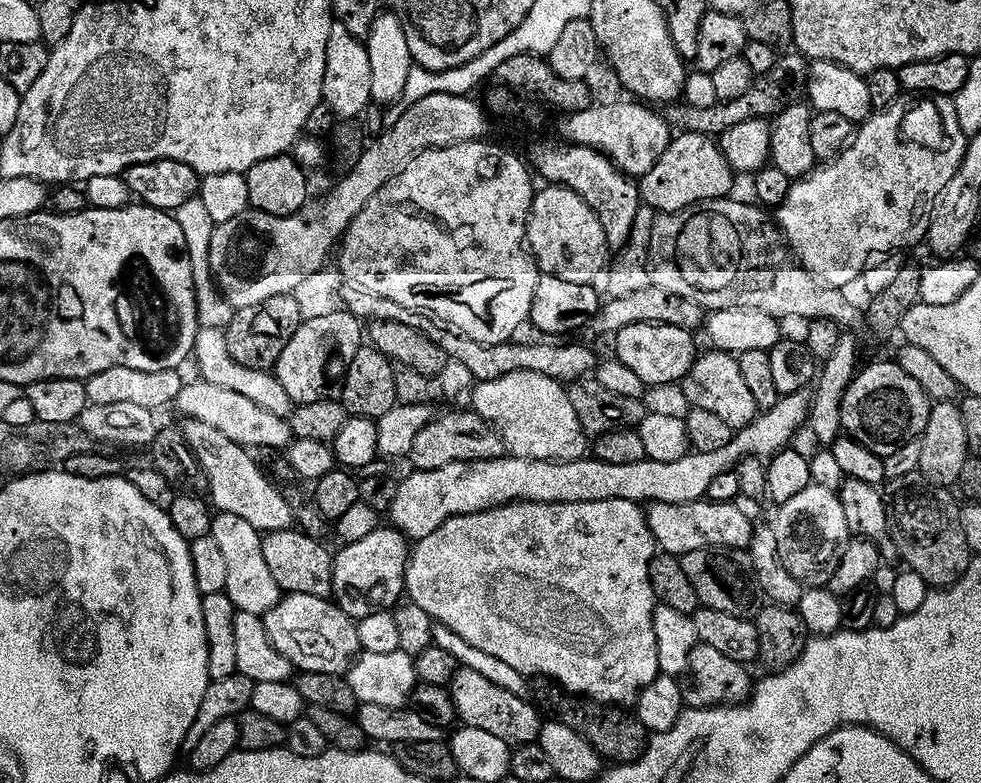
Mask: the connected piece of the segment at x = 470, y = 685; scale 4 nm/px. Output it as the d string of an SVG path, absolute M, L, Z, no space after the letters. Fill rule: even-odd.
M460 668L457 671L450 685L450 691L459 723L463 727L486 730L486 734L495 734L497 738L502 738L502 742L513 746L534 744L539 741L542 727L541 713L537 705L525 697L515 696L510 694L510 690L494 686L494 682L482 678L482 674L474 674L474 670L469 668Z

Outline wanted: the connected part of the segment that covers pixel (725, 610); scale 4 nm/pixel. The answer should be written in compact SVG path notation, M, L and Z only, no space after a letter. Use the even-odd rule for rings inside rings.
M707 548L694 550L694 554L680 557L682 570L690 578L698 598L705 608L713 608L722 614L734 614L734 618L755 621L766 606L766 599L759 578L756 576L754 562L749 553L731 548Z

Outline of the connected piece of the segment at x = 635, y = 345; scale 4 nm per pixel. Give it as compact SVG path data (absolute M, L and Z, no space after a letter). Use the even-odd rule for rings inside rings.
M657 324L626 326L626 330L615 333L616 352L614 356L622 362L622 366L630 366L630 370L634 370L638 378L642 378L645 386L679 385L696 365L698 359L696 339L693 333L678 330L678 326L658 326Z

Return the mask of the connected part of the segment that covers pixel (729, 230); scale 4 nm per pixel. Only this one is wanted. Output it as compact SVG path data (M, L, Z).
M725 198L722 200L701 200L700 203L690 206L684 212L665 212L657 215L654 222L654 234L650 234L650 258L648 264L652 268L653 285L669 294L678 294L678 298L686 298L686 302L694 302L698 307L709 313L721 312L722 310L758 310L762 314L770 314L775 320L787 322L787 320L832 320L839 324L841 329L852 330L856 323L861 323L862 312L855 308L844 297L845 293L838 288L829 288L827 284L816 279L799 260L796 259L791 248L788 247L779 227L770 219L769 213L763 207L755 203L743 204L737 198Z

